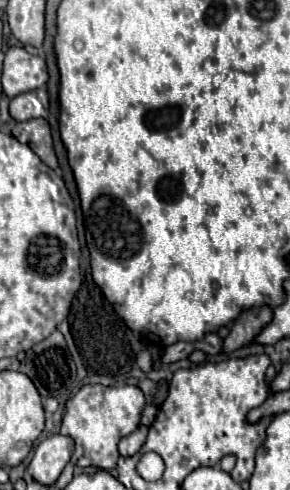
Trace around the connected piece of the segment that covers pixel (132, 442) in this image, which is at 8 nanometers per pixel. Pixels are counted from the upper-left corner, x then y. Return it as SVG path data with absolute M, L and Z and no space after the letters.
M138 427L134 433L122 437L120 443L118 443L118 451L120 451L120 455L122 455L122 457L136 455L136 453L140 451L140 447L144 445L144 441L146 441L146 431L148 431L146 427Z

